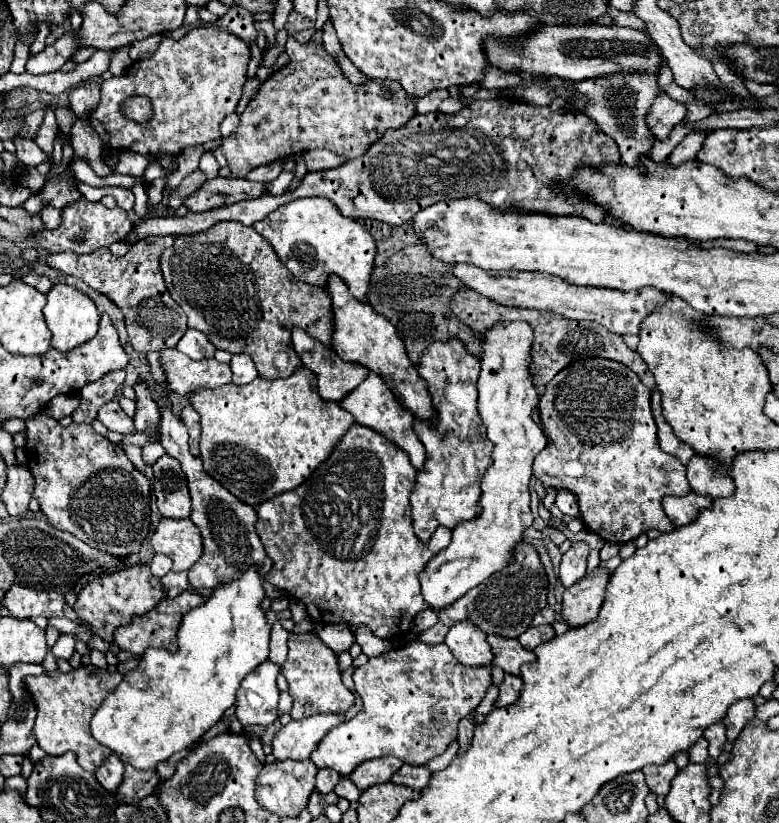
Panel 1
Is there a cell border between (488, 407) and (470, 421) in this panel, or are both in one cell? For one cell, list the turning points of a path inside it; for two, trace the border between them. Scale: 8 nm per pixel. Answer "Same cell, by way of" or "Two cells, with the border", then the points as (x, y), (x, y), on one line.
Two cells, with the border (485, 474), (487, 468), (493, 463), (495, 445), (487, 438), (486, 428), (477, 408), (477, 380), (480, 374), (480, 357)

